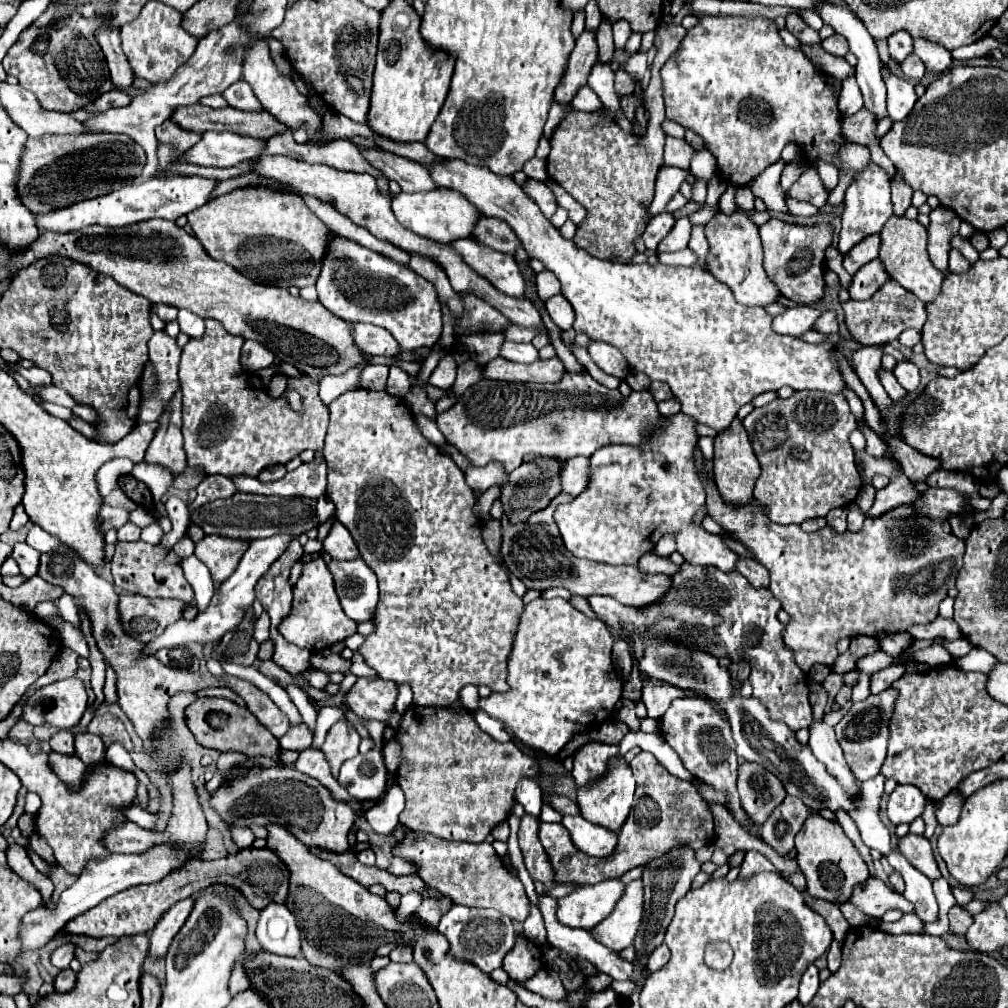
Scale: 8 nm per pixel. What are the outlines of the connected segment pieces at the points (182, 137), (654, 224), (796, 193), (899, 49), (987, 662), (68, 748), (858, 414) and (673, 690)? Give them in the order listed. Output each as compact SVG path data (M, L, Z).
M172 119L164 121L158 129L156 129L156 139L160 143L172 143L172 145L178 145L180 151L186 151L190 147L194 147L202 135L200 133L190 133L186 129L182 129L180 125L176 125Z
M662 211L660 215L656 215L656 217L648 223L648 227L646 227L644 235L642 235L646 247L648 247L650 251L656 251L658 243L672 231L674 223L676 223L676 219L674 219L674 215L668 213L668 211Z
M808 167L798 181L788 189L788 197L796 199L796 201L806 201L812 203L816 207L824 207L826 199L828 199L828 191L824 189L818 171L814 167Z
M898 31L888 37L888 51L896 63L902 63L914 51L914 39L906 31Z
M974 647L968 655L964 655L964 657L960 657L960 659L954 661L954 665L960 667L960 669L964 669L966 673L968 673L968 671L988 673L988 671L992 669L992 663L996 663L996 657L990 655L990 653L984 651L984 649L978 649L978 647Z
M58 731L58 733L50 739L50 747L52 747L52 751L62 753L62 755L76 755L74 735L72 735L70 731Z
M850 388L844 389L844 391L842 391L842 394L848 400L852 414L855 416L856 421L859 424L865 423L864 407L862 402L860 401L860 398Z
M642 679L642 701L646 703L648 717L652 717L652 719L660 719L660 715L666 713L666 709L670 707L672 699L682 697L682 695L698 695L698 693L682 691L674 685L662 683L662 681Z

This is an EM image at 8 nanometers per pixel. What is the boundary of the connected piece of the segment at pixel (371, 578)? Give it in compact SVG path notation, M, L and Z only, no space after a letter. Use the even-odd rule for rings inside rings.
M356 557L352 561L330 561L328 571L334 575L334 589L336 595L340 597L344 613L356 623L370 621L378 603L378 583L372 569L360 557Z

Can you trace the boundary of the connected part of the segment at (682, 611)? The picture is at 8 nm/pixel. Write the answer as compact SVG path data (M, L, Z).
M682 563L680 573L672 577L670 591L662 597L662 601L658 601L658 605L636 611L632 607L618 605L618 601L602 595L588 597L588 603L600 619L614 627L616 635L620 635L622 629L632 635L636 659L640 659L640 653L644 651L642 643L648 641L648 635L666 635L668 639L680 641L688 647L692 645L696 649L704 649L716 657L728 655L732 661L748 659L752 667L752 695L766 705L770 717L784 721L792 731L804 729L812 723L808 679L798 669L790 649L782 641L784 625L776 617L782 605L772 597L770 589L750 587L738 571L720 573L720 569L716 567Z

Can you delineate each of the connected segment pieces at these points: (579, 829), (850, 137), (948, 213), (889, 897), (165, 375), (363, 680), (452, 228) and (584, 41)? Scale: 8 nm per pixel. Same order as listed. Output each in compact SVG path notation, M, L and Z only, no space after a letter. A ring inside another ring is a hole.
M566 815L562 825L570 831L572 843L590 857L606 857L614 851L618 837L600 825L592 825L584 821L580 815Z
M862 107L858 113L854 113L850 117L844 117L844 129L842 129L842 133L844 133L846 141L866 145L870 149L872 161L878 163L882 169L886 169L886 173L892 179L896 171L894 171L892 161L882 153L882 147L878 145L876 125L878 125L878 121L874 121L874 115L866 107Z
M936 207L930 213L930 225L928 225L928 253L930 261L942 271L944 275L950 274L948 271L948 253L950 253L950 241L958 237L960 231L960 217L946 207Z
M868 879L868 885L864 889L854 889L854 895L850 901L860 911L872 917L882 917L888 909L900 909L902 913L914 911L914 905L910 905L906 897L892 891L880 879Z
M156 331L148 347L150 347L150 361L154 363L156 377L158 377L158 393L152 399L168 401L180 389L178 361L182 349L176 345L176 339L168 337L164 331Z
M358 677L352 689L346 693L344 703L346 707L360 719L376 719L388 723L390 715L396 711L396 697L398 697L398 683L386 681L382 677Z
M436 189L430 193L400 193L392 199L392 213L396 219L410 231L414 231L420 237L440 241L440 243L452 243L458 239L464 239L474 229L480 213L478 209L466 201L458 191L450 189Z
M584 31L576 41L576 47L568 59L566 71L554 91L556 103L560 103L560 105L572 103L578 89L588 83L588 75L590 75L592 65L596 63L596 57L598 57L596 35L592 31Z

